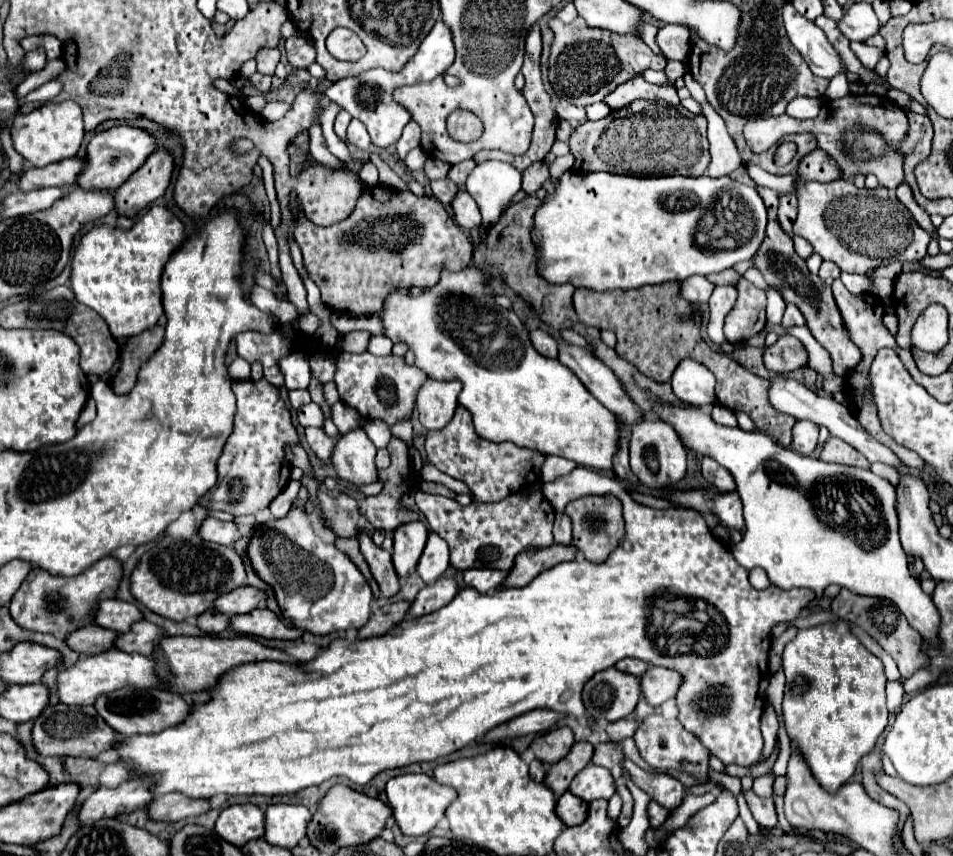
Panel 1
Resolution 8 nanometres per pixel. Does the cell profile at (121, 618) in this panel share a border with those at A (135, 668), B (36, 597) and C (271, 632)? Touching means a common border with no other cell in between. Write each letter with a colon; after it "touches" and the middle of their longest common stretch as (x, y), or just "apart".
A: apart
B: touches (97, 604)
C: apart

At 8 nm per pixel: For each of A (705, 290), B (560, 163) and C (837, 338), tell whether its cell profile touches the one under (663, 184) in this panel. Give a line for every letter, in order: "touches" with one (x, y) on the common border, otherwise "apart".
A: touches (692, 275)
B: touches (564, 172)
C: touches (766, 218)

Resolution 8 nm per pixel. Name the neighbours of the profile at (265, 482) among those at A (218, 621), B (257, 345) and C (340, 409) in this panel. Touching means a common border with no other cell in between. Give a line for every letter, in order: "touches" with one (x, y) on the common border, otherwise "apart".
A: apart
B: touches (270, 383)
C: apart

